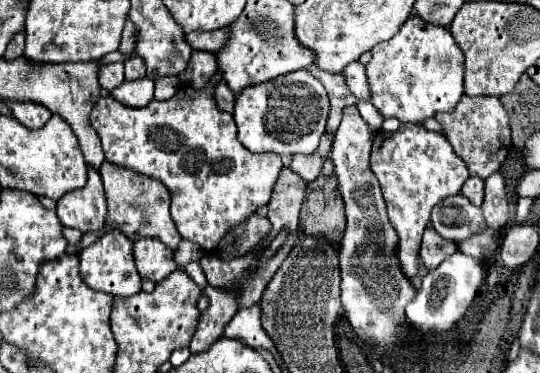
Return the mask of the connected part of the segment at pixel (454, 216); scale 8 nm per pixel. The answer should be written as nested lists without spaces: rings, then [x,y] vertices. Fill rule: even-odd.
[[[460,193],[442,199],[432,209],[432,227],[450,241],[464,241],[488,229],[482,211]]]

